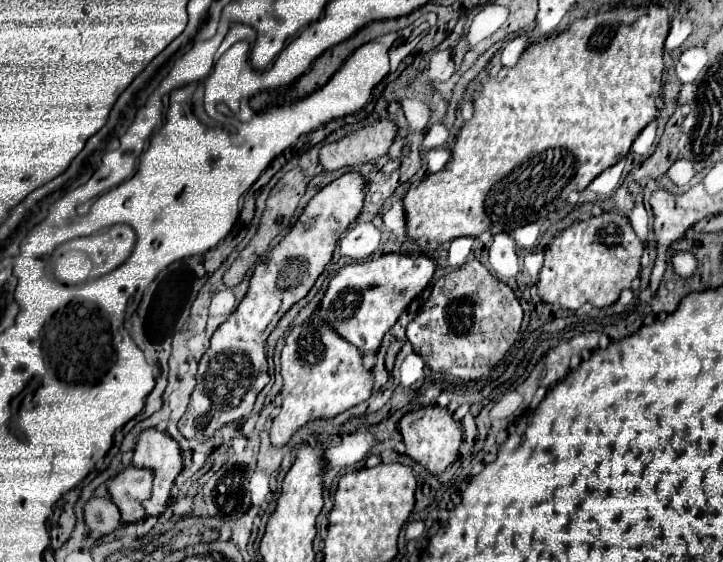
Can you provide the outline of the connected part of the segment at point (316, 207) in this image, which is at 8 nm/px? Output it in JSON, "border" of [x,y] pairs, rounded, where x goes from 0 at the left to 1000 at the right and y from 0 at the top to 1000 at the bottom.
{"border":[[[495,306],[476,310],[448,331],[426,359],[398,420],[393,420],[373,445],[368,466],[354,473],[337,534],[321,555],[321,562],[302,580],[290,605],[288,626],[274,644],[271,690],[263,705],[254,740],[246,751],[246,765],[249,772],[254,772],[254,779],[285,783],[296,776],[302,762],[324,747],[340,744],[349,733],[354,705],[371,683],[371,651],[365,623],[368,601],[379,587],[382,573],[396,559],[396,552],[426,523],[437,495],[459,463],[459,448],[467,434],[470,416],[501,377],[503,331],[506,320]]]}

